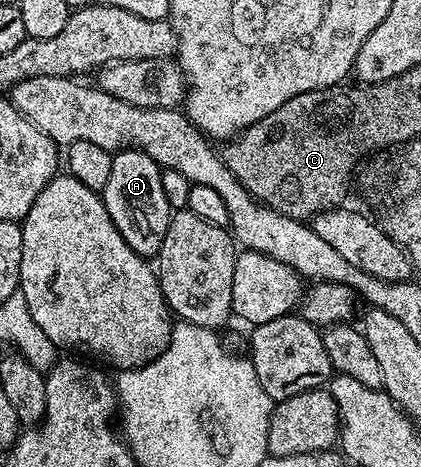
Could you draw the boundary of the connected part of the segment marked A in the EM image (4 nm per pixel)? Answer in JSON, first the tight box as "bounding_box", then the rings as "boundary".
{"bounding_box":[100,150,171,260],"boundary":[[[118,150],[113,154],[111,177],[104,190],[100,191],[107,216],[111,216],[115,228],[119,228],[119,236],[123,236],[135,253],[146,260],[156,259],[163,236],[167,236],[167,224],[171,217],[169,201],[163,192],[161,171],[162,167],[141,150]]]}

